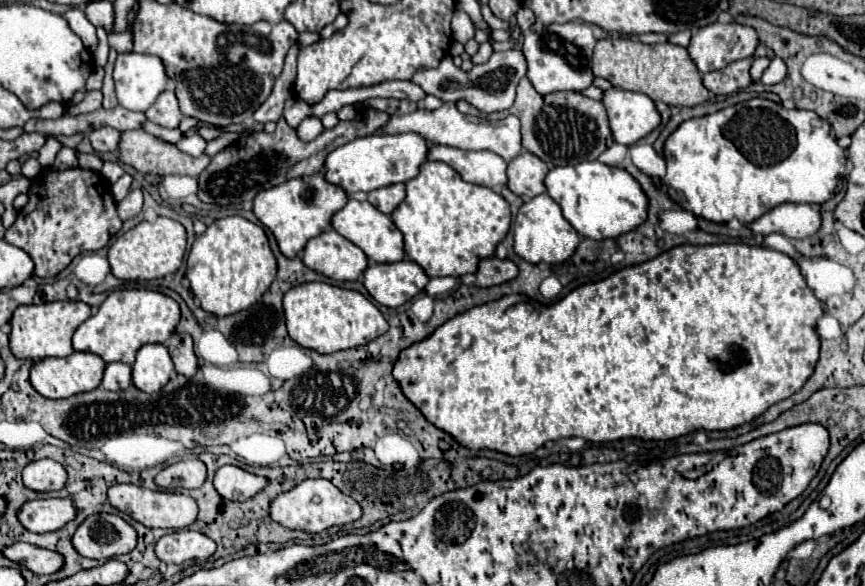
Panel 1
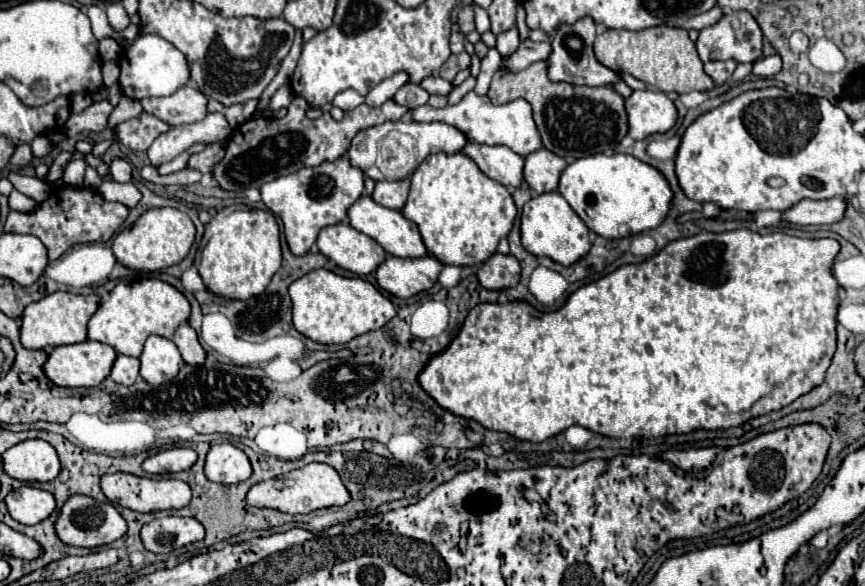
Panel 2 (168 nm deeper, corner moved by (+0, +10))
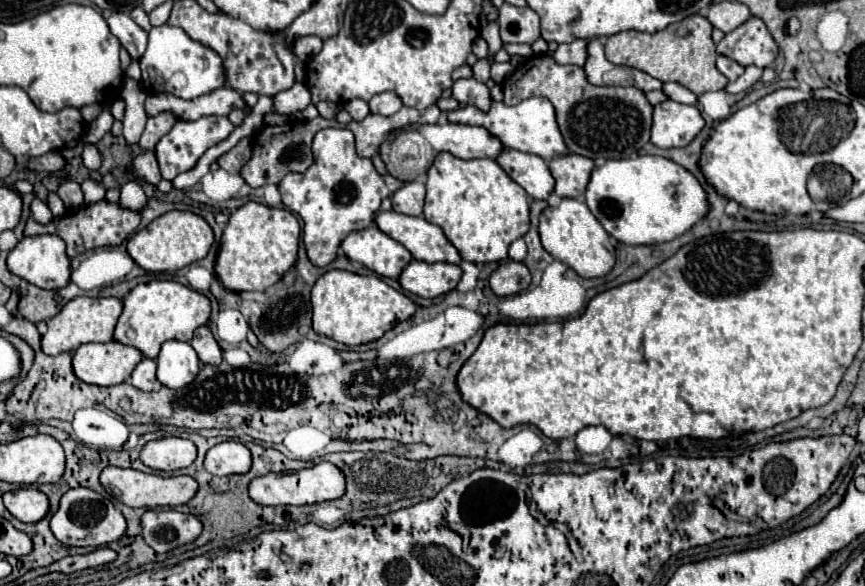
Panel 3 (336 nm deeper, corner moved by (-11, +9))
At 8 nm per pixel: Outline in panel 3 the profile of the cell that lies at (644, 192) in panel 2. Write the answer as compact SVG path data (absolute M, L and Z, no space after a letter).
M661 156L607 160L603 166L593 170L585 202L615 240L631 246L671 242L703 220L709 212L707 192L701 182L683 166Z

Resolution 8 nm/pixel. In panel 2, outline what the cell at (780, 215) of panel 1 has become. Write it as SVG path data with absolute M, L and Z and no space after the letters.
M844 197L824 201L802 199L794 207L782 211L782 217L792 225L830 225L842 219L844 209L846 209Z

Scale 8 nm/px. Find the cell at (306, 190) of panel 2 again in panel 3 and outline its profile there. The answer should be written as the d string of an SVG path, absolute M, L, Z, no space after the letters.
M341 128L319 130L311 144L313 164L303 174L291 172L279 182L279 192L283 204L299 214L305 222L303 242L309 260L323 268L337 258L337 250L345 236L363 230L373 224L381 200L391 197L405 182L389 174L382 176L375 170L369 158L359 158L355 154L353 134Z

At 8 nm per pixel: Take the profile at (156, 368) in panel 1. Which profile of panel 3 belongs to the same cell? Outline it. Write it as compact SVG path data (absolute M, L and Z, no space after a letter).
M167 340L157 358L157 380L167 388L183 388L199 374L201 360L189 342Z

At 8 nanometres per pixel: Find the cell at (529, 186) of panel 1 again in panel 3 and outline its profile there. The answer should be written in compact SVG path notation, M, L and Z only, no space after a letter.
M567 154L551 160L549 170L557 180L555 194L561 198L563 196L581 198L585 194L593 168L595 168L595 162L591 158L577 156L577 154Z

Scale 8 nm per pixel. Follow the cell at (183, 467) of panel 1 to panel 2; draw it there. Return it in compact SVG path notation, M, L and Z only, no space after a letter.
M172 447L172 449L160 451L158 455L148 457L142 463L142 469L154 475L180 473L180 471L188 471L196 461L198 461L198 453L192 447Z

